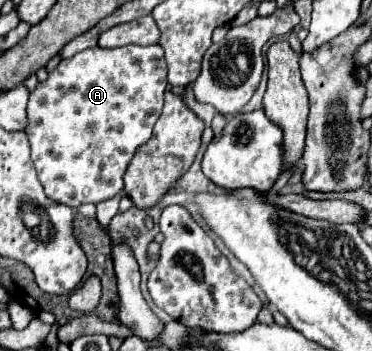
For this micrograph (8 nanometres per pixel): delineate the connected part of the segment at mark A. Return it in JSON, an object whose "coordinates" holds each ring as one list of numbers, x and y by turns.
{"coordinates":[[101,46,87,48,59,62,45,82,39,82,29,96,27,106,27,138,31,144,31,160,45,188,45,194,59,204,79,208,83,204,99,204,123,190,125,170,135,150,151,138,151,130,163,108,167,88,165,50,161,46,121,46,105,50]]}

